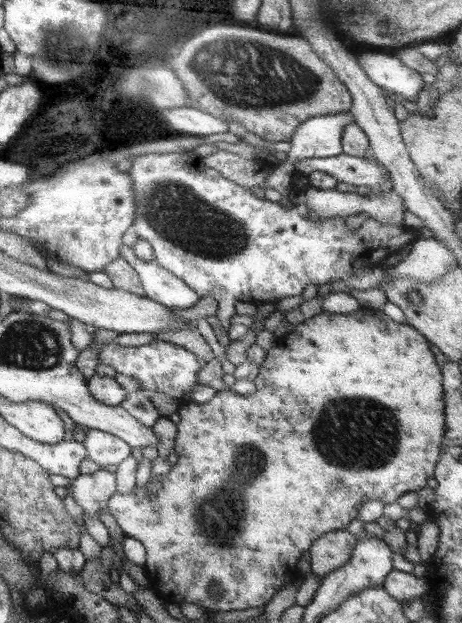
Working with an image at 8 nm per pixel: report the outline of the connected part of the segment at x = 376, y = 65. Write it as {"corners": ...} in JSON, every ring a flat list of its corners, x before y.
{"corners":[[367,51,356,55,356,60,362,71,375,85,402,95,404,100,414,103,417,101,425,82,421,73,403,65,397,56]]}

